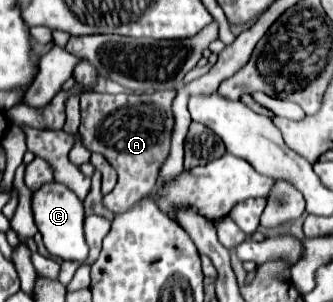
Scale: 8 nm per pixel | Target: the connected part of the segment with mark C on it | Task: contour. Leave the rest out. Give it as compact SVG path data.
M55 181L39 187L39 191L33 191L31 195L31 209L35 225L51 255L67 261L83 261L87 257L87 243L83 237L83 203L69 187Z

